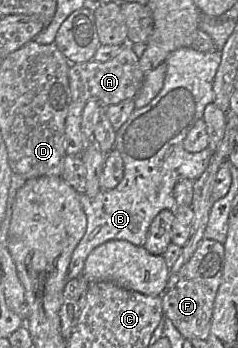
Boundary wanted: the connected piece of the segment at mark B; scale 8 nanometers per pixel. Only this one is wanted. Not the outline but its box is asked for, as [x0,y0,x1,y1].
[67,47,221,280]

